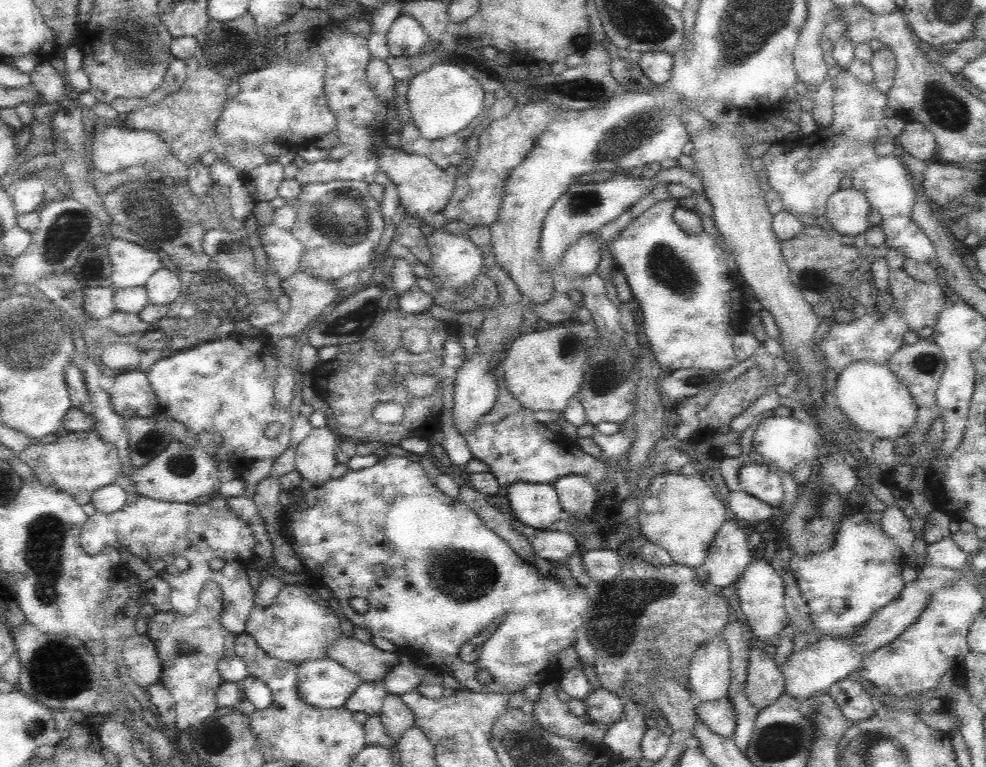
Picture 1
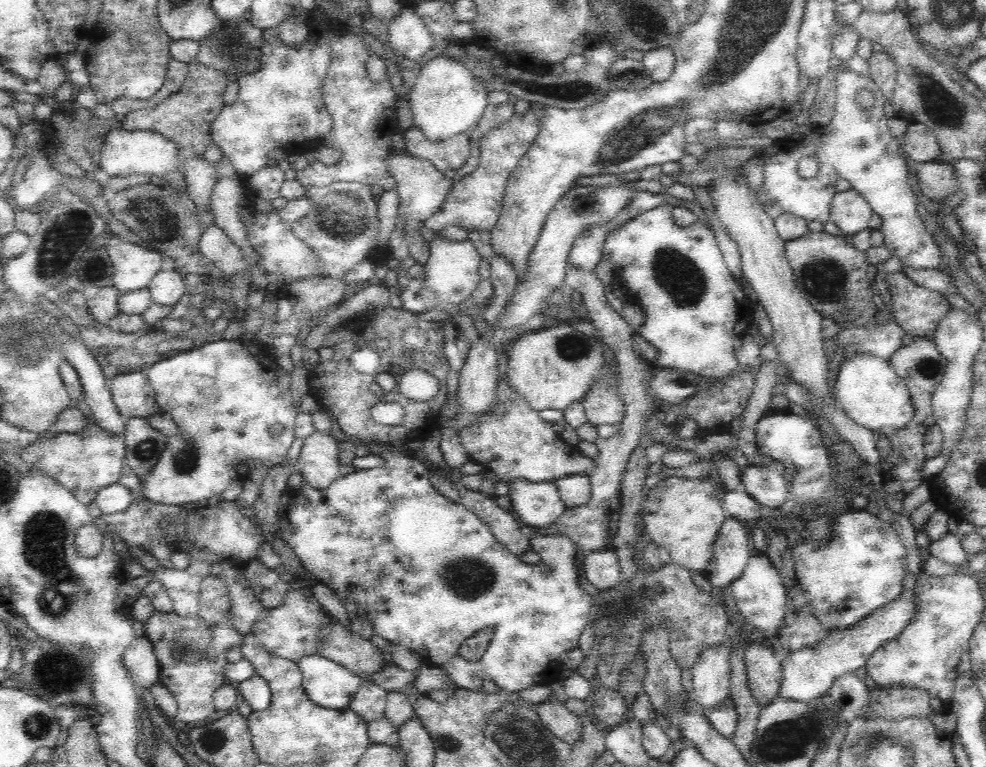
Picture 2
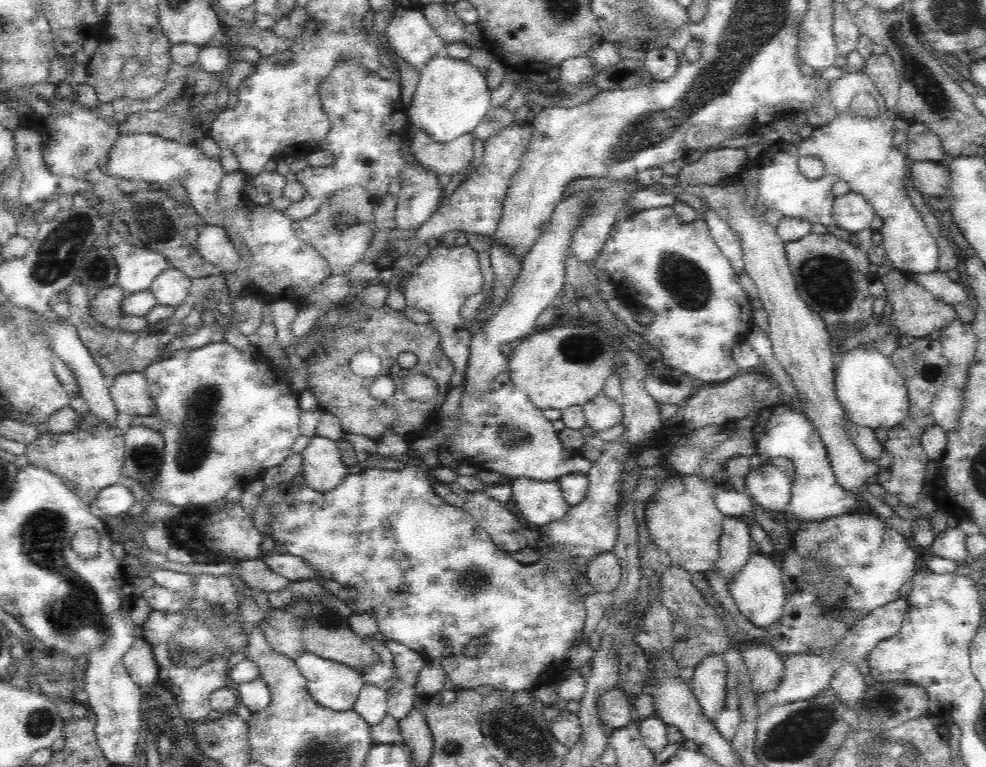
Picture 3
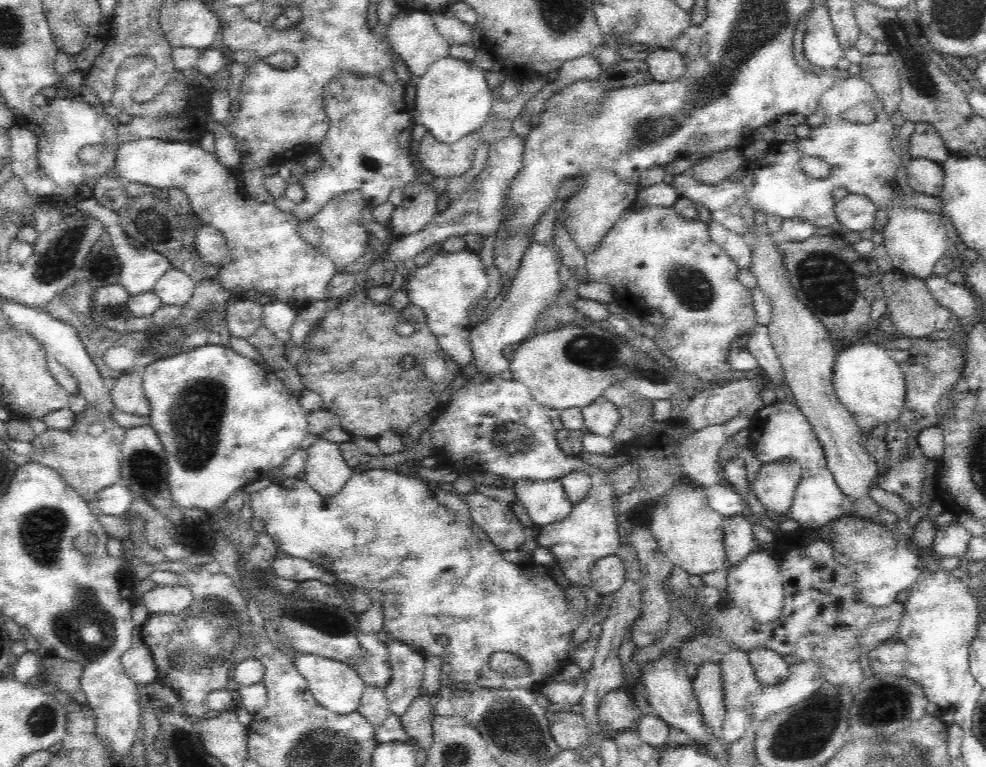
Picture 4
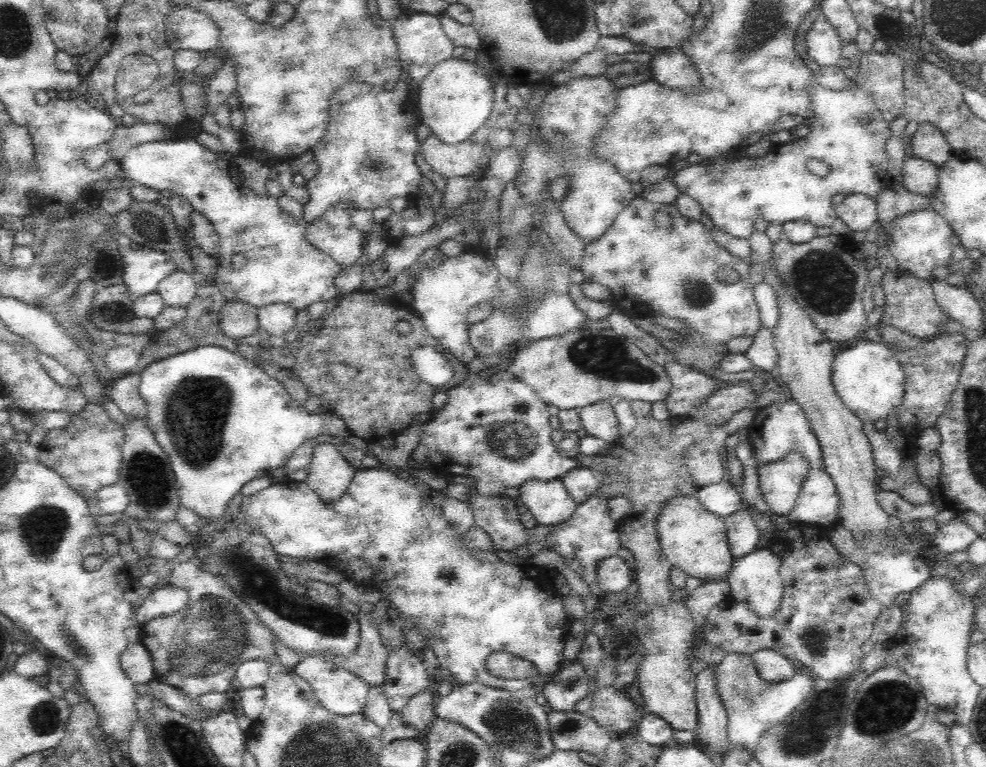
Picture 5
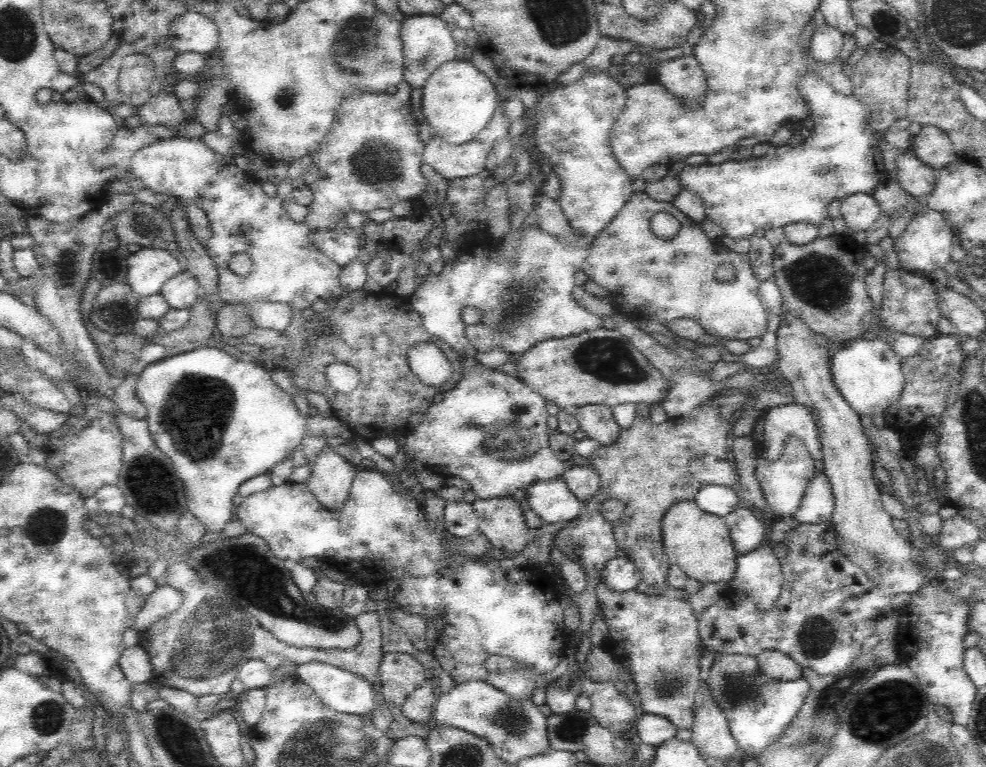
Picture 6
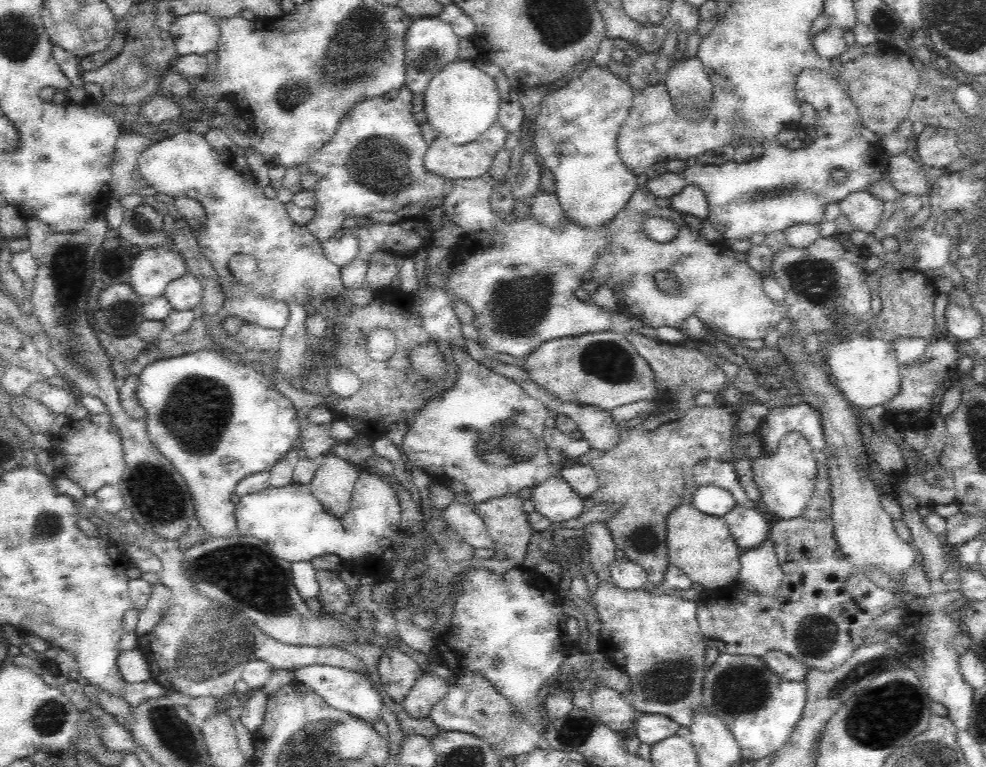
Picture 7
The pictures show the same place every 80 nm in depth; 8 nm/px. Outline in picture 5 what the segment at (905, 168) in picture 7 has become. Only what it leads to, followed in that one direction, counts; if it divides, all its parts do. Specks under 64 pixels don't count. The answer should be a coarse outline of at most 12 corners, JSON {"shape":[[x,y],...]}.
{"shape":[[905,158],[903,185],[931,197],[939,167],[929,160]]}

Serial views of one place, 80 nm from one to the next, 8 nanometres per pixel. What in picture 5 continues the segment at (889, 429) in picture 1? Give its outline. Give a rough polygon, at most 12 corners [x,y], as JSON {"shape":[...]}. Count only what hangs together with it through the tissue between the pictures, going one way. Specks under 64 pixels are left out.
{"shape":[[883,342],[846,346],[833,387],[864,422],[903,403],[905,373]]}

